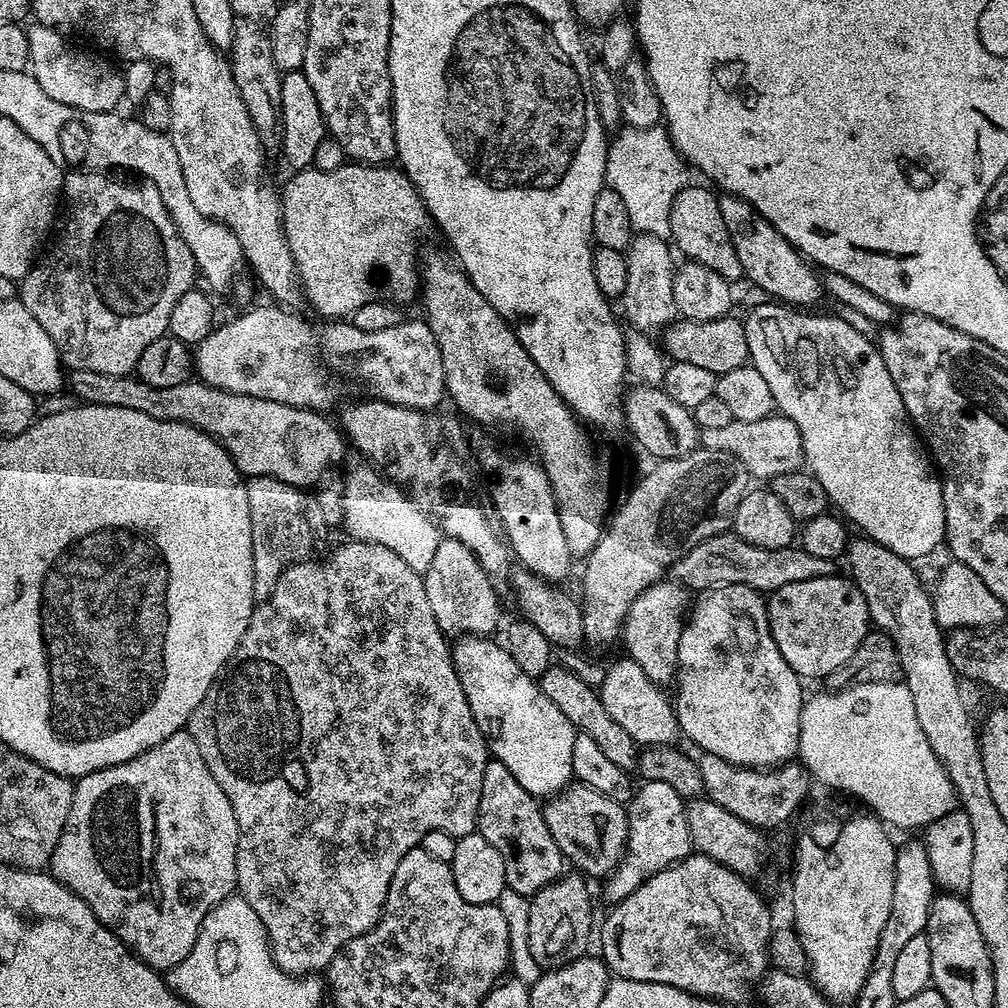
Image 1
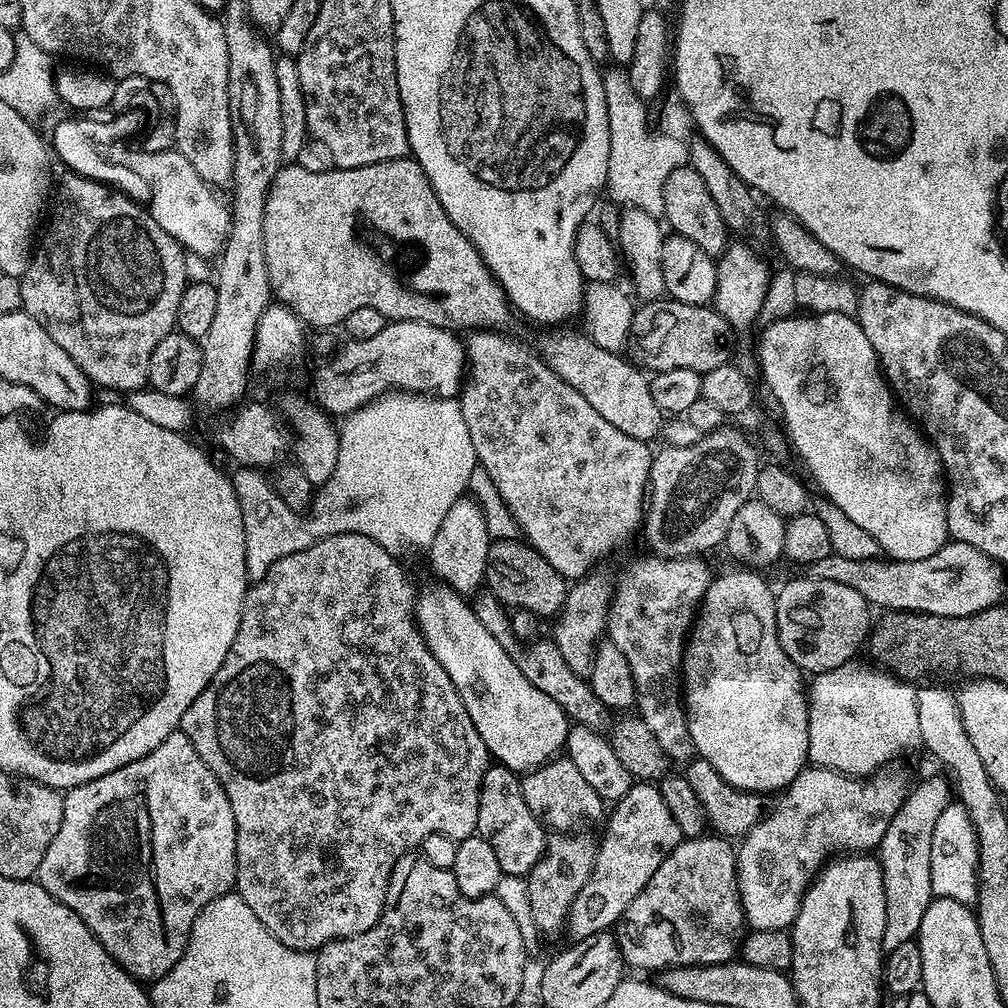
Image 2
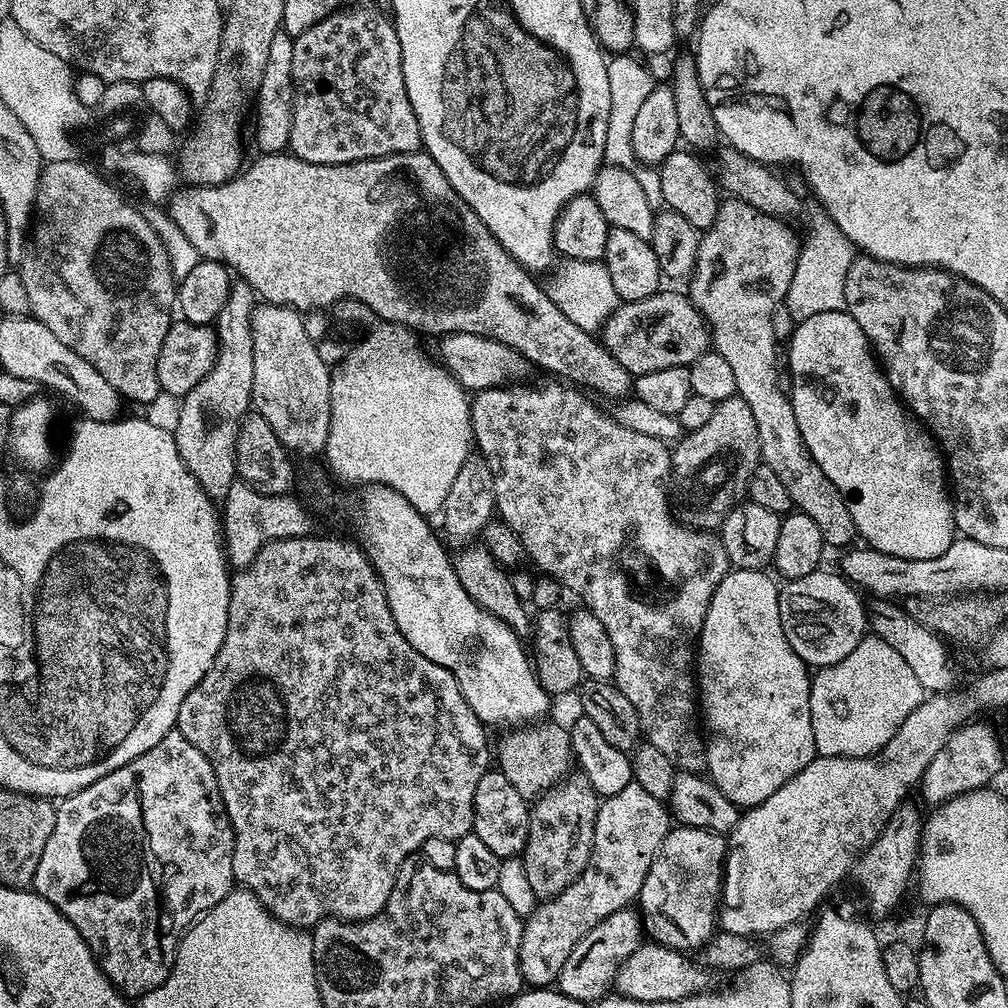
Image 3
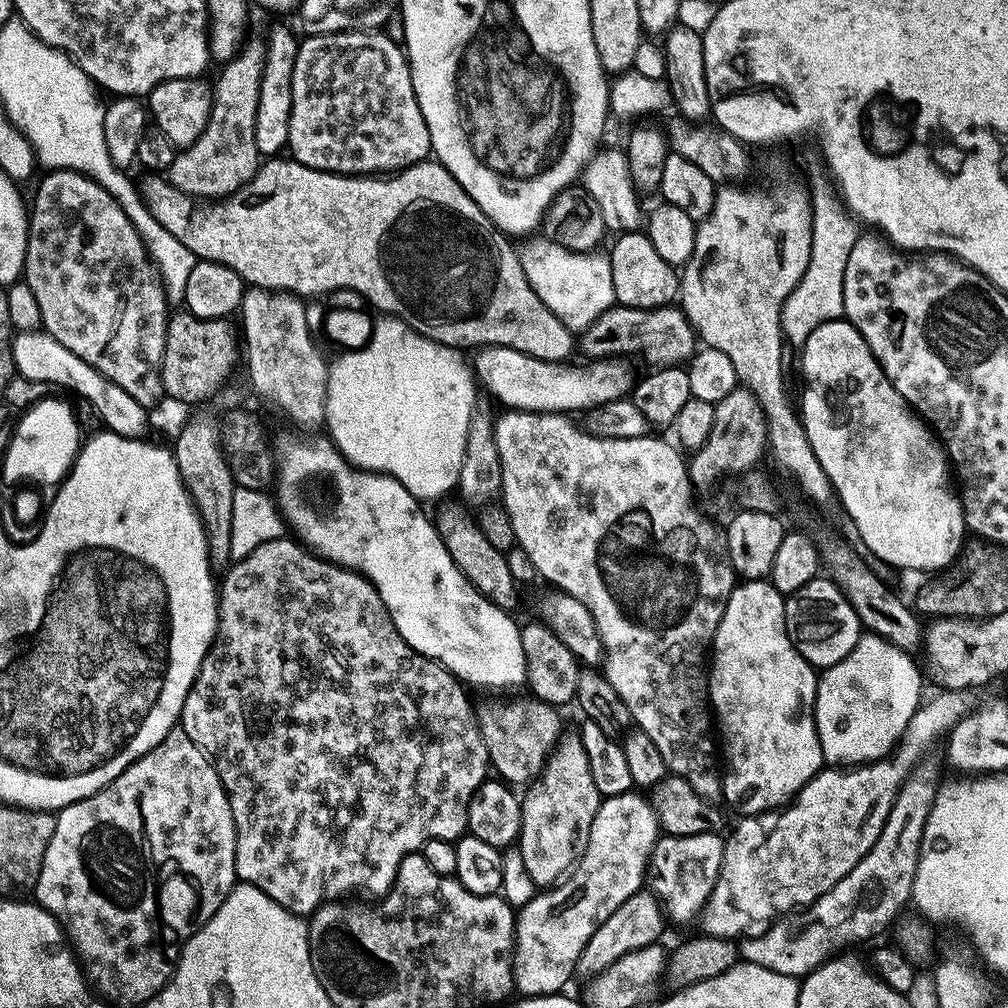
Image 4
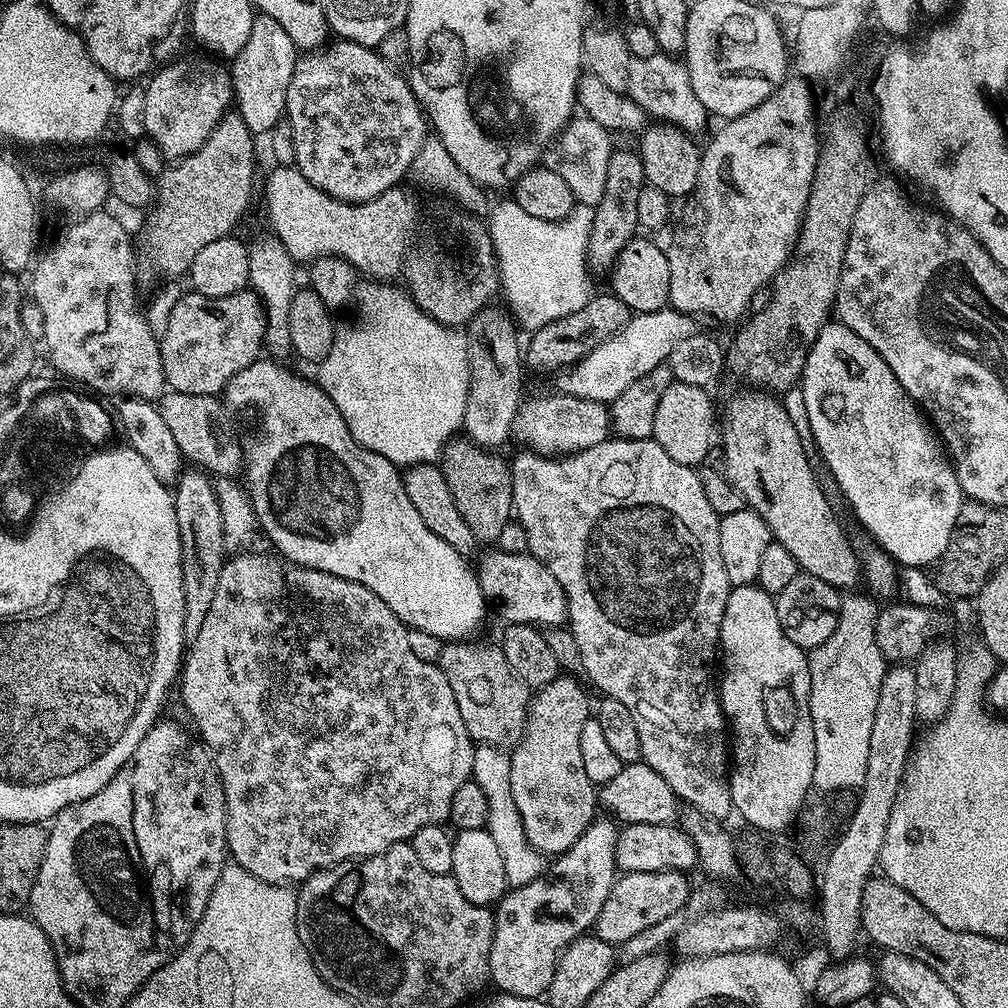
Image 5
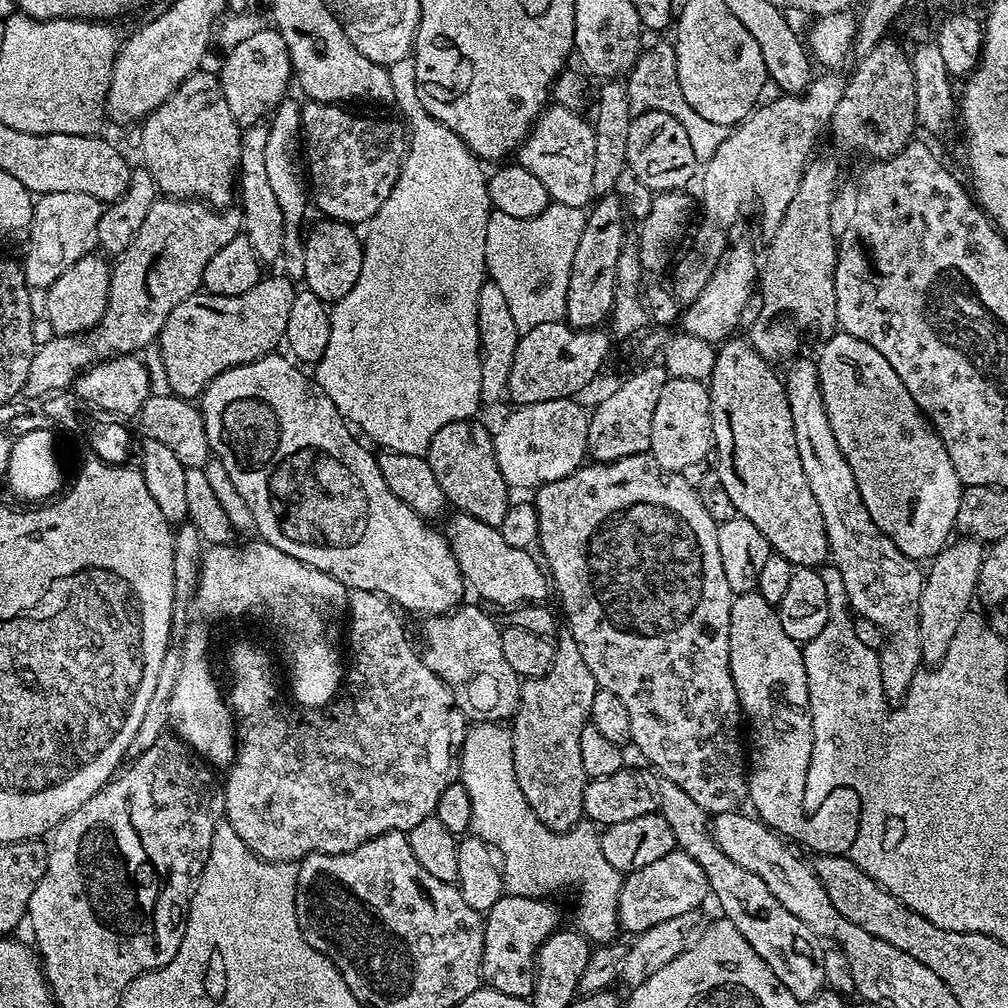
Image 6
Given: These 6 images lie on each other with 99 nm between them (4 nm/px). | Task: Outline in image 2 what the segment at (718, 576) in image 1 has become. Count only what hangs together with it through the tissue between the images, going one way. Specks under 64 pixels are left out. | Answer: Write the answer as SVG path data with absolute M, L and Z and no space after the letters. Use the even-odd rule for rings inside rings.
M952 540L943 544L930 558L917 560L855 560L830 555L810 565L810 572L817 580L842 582L850 590L858 590L869 605L880 610L897 612L925 612L935 616L969 616L987 608L995 608L1005 599L1005 569L991 560L982 550L966 542ZM954 561L958 562L958 577L954 577Z

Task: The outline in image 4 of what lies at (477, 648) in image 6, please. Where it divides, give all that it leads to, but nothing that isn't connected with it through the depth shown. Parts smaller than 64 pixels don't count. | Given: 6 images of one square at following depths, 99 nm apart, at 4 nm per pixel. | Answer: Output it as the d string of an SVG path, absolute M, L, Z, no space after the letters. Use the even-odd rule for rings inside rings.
M523 695L517 700L506 701L504 708L477 707L474 712L474 719L480 726L488 751L489 765L497 777L512 786L527 785L541 771L546 755L557 739L556 727L560 724L560 716L556 713L559 711L553 705L545 704L531 695Z

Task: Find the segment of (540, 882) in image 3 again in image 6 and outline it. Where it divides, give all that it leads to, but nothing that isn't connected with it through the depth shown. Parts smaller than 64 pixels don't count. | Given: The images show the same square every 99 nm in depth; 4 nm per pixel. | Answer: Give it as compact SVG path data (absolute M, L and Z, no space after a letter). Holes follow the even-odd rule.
M564 634L560 641L555 641L552 664L544 675L525 679L520 685L520 700L510 721L514 774L533 817L553 833L568 832L582 820L582 790L589 778L586 770L582 770L582 750L578 747L578 738L585 724L589 723L597 690L598 685L594 674L590 674L590 666L582 662L582 654L568 634Z

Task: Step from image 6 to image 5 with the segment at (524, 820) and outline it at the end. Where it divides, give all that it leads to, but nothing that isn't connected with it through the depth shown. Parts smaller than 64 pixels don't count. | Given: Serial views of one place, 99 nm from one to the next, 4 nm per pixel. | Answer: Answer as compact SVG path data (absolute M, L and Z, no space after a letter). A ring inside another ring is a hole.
M480 744L476 748L476 757L472 767L474 782L486 794L488 802L489 822L486 826L494 842L499 844L502 858L507 861L507 872L533 872L539 876L542 872L540 860L541 853L532 847L532 843L526 838L522 818L518 814L518 806L514 802L512 783L510 782L510 770L512 762L509 753L503 748L495 748L492 744Z

